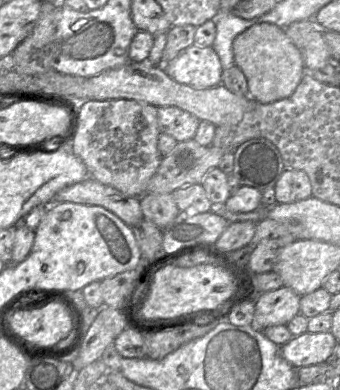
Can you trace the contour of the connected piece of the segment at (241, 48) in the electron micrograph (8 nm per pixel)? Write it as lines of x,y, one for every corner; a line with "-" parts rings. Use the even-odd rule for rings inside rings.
257,23
240,33
233,41
234,63
243,71
249,96
266,104
293,94
306,67
301,51
286,35
284,28
275,24

